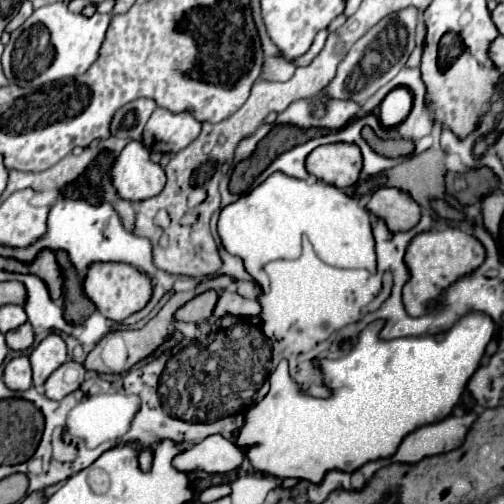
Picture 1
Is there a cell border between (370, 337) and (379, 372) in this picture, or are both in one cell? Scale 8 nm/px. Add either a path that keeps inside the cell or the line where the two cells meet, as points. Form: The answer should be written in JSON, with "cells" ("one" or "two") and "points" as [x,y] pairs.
{"cells":"one","points":[[372,365]]}

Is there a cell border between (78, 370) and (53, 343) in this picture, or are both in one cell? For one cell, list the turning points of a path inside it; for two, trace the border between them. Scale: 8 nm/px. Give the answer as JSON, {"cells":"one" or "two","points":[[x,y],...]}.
{"cells":"two","points":[[42,390],[48,377],[60,365],[69,360]]}

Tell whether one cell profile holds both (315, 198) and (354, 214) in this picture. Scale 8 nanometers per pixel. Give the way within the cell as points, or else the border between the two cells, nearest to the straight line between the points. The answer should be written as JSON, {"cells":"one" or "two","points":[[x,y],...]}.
{"cells":"one","points":[[334,214]]}

